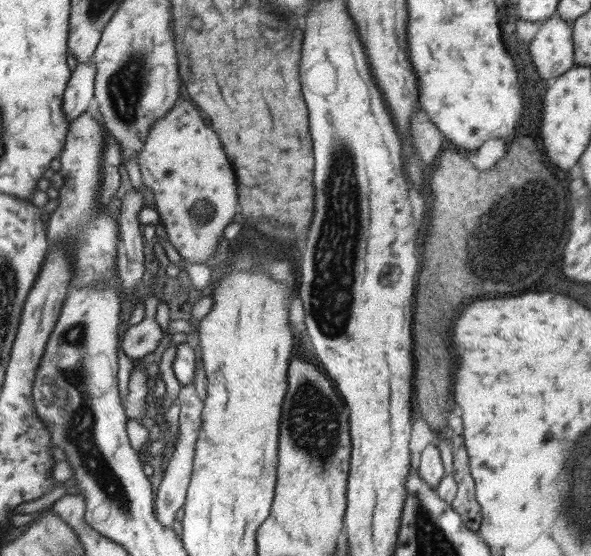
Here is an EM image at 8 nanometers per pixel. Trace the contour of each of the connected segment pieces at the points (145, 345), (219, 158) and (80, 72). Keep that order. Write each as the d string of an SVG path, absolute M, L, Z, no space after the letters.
M150 290L142 294L141 299L145 306L143 319L135 325L129 325L124 330L121 340L121 352L124 352L133 365L137 364L143 356L147 356L149 352L153 352L157 344L165 339L155 321L158 299Z
M179 94L173 108L151 124L149 135L136 160L142 183L152 192L152 207L163 222L167 240L180 258L191 264L208 262L213 256L223 236L223 228L235 216L235 206L237 206L236 178L214 133L213 128L206 125L199 116L199 110Z
M92 60L78 62L73 72L70 72L63 98L61 98L61 111L65 113L67 124L94 104L95 72Z

